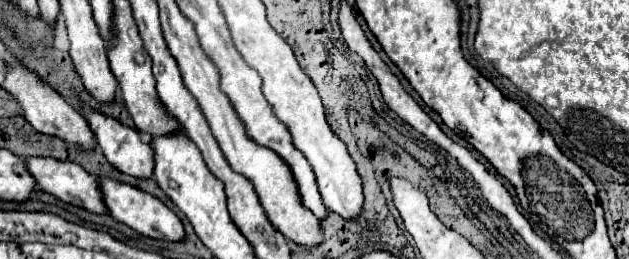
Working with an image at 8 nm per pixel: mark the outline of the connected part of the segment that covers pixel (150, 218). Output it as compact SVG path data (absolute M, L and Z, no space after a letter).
M99 180L101 182L101 192L105 196L105 204L109 208L109 214L129 226L131 230L135 230L141 236L147 238L155 238L155 240L169 240L169 242L183 242L185 240L185 230L181 220L177 218L175 212L171 212L161 200L157 200L155 196L149 196L147 192L141 192L137 188L131 188L129 184L121 184L117 180Z

